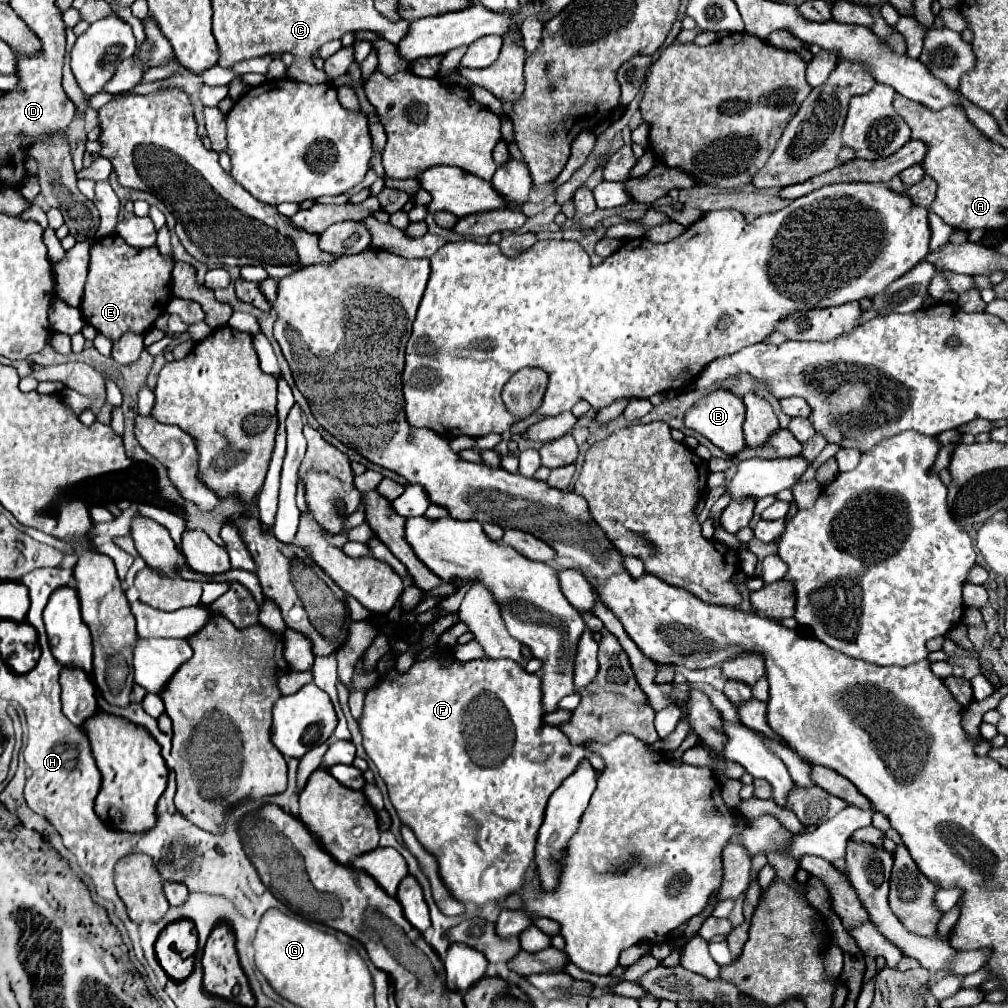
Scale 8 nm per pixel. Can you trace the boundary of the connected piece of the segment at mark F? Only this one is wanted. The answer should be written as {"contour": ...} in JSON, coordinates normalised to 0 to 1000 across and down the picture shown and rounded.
{"contour":[[[433,647],[429,653],[425,653],[421,657],[413,657],[403,669],[395,669],[393,665],[387,665],[387,669],[381,669],[381,673],[377,673],[375,681],[369,683],[363,688],[361,708],[357,712],[357,726],[361,730],[363,748],[373,758],[377,772],[385,780],[385,790],[387,790],[389,800],[393,802],[399,817],[409,821],[409,825],[413,827],[413,831],[421,839],[421,843],[427,845],[433,851],[437,873],[440,875],[444,885],[454,895],[480,899],[482,895],[502,893],[506,887],[516,885],[522,879],[524,867],[528,863],[534,821],[536,821],[536,817],[540,813],[542,796],[548,790],[548,786],[573,762],[573,758],[577,754],[583,754],[585,760],[591,766],[599,764],[599,754],[593,748],[581,744],[579,740],[571,740],[571,742],[565,740],[563,732],[556,726],[556,722],[542,720],[538,716],[538,710],[540,710],[540,704],[538,704],[538,677],[536,677],[534,669],[522,667],[516,659],[512,659],[510,655],[504,655],[504,653],[496,653],[496,655],[476,653],[476,655],[468,655],[468,657],[462,657],[462,659],[450,657],[446,661],[440,661],[438,653],[442,649],[444,647]]]}

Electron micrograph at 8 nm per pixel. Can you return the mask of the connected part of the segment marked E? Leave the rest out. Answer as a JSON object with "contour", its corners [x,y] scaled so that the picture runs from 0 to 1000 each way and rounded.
{"contour":[[[117,232],[97,236],[89,240],[87,280],[81,294],[81,312],[99,331],[109,337],[117,337],[123,329],[143,331],[151,325],[153,317],[165,308],[169,300],[169,268],[171,260],[165,260],[157,246],[133,248],[125,244]]]}

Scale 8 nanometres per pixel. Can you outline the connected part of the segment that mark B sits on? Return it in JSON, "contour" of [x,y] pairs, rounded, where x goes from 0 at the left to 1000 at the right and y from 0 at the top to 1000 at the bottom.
{"contour":[[[708,387],[694,395],[681,411],[681,425],[694,429],[700,433],[708,442],[712,442],[720,452],[732,452],[738,446],[738,431],[736,431],[736,419],[738,419],[738,403],[732,393],[720,387]]]}

